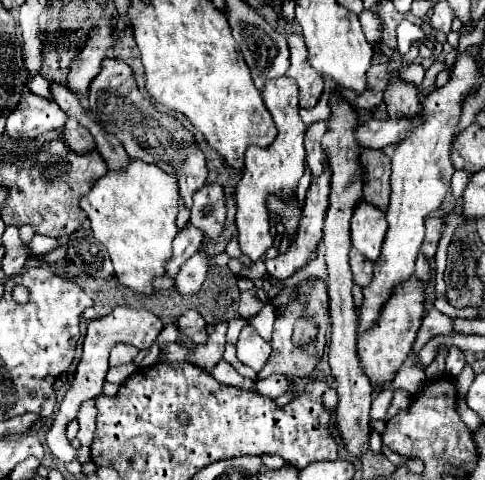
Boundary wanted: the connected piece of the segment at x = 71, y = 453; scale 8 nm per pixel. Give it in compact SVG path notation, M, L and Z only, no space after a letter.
M117 307L107 317L101 317L97 321L89 321L87 337L85 337L85 343L83 343L83 357L77 365L73 385L67 391L67 395L65 395L61 407L59 407L59 413L55 415L55 421L53 421L51 429L47 431L47 445L59 461L67 463L67 461L77 459L77 449L71 447L69 439L65 437L65 429L67 429L67 423L71 419L75 419L75 415L77 415L83 401L93 399L102 393L106 382L105 377L109 371L109 349L119 341L121 343L131 343L137 349L149 349L161 329L163 329L163 323L159 321L159 317L155 317L151 311L133 309L133 307Z

